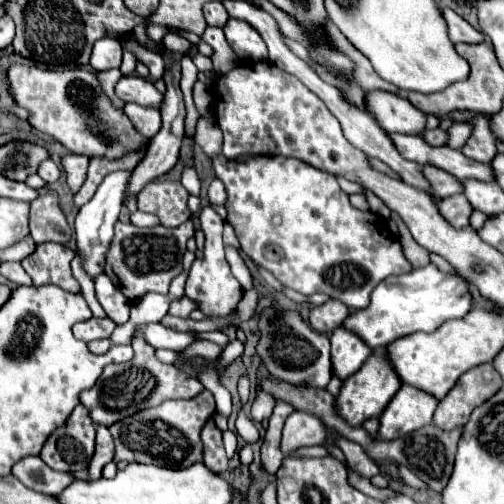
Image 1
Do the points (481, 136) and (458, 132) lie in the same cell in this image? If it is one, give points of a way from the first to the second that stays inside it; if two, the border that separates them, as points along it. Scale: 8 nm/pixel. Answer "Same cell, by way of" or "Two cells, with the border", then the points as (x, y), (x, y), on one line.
Two cells, with the border (461, 149), (462, 146), (464, 146), (464, 144), (468, 141), (468, 138), (471, 137), (471, 126), (466, 122)

